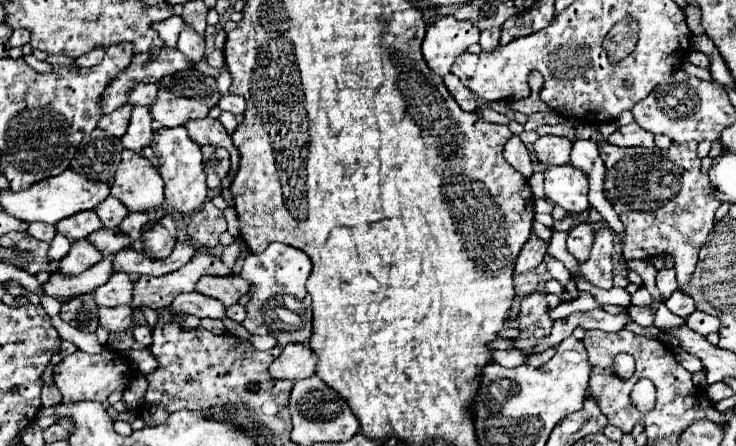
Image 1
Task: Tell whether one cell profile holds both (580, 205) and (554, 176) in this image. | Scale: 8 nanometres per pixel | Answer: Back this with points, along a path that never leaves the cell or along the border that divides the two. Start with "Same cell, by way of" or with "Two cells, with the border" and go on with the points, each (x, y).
Same cell, by way of (580, 204)

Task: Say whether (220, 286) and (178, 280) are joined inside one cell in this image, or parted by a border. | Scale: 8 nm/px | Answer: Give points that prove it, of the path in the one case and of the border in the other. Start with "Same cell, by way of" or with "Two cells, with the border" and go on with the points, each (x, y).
Two cells, with the border (194, 290), (197, 281), (199, 281), (199, 279), (202, 279), (204, 276), (223, 276), (232, 274)

